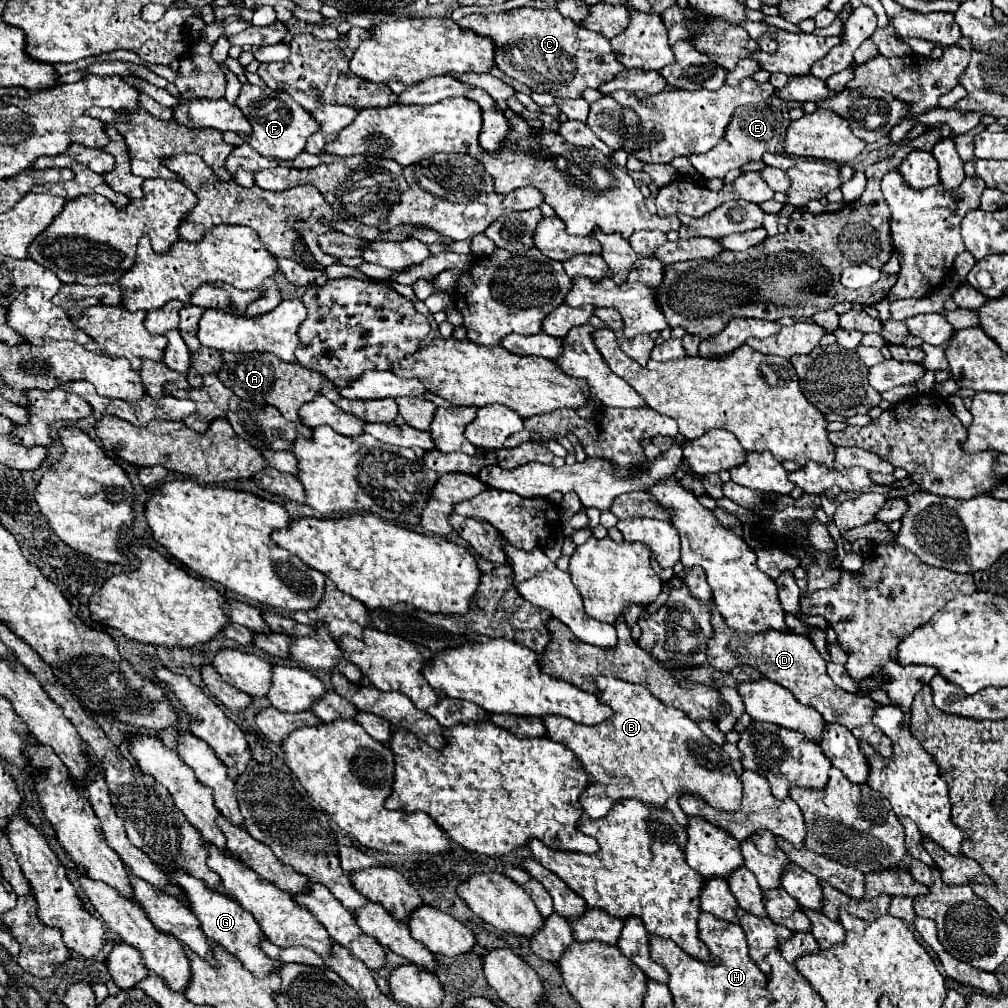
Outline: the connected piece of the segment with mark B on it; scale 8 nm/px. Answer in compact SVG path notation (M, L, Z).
M600 675L596 677L596 689L598 689L600 703L606 703L614 711L610 719L604 719L604 723L588 727L558 715L548 715L548 719L544 719L544 727L548 727L548 737L556 743L566 745L572 753L576 753L576 759L582 763L582 769L592 775L592 783L580 795L582 809L590 819L602 819L620 799L634 797L634 799L640 799L642 803L662 807L672 795L680 797L682 793L700 795L714 809L722 809L730 813L740 809L742 783L730 767L728 753L724 753L714 741L710 741L692 719L688 719L682 711L660 703L642 685Z

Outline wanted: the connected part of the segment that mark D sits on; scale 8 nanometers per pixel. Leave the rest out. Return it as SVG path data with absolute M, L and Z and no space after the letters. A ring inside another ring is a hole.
M700 567L684 569L684 583L694 599L708 605L710 609L710 623L712 623L712 637L708 641L708 663L720 671L732 671L736 665L748 663L754 669L758 669L764 677L772 679L774 683L790 689L794 697L800 703L806 703L814 707L828 723L838 723L848 727L856 739L868 741L880 755L890 755L892 743L890 739L872 723L872 713L876 709L876 703L866 695L848 693L832 683L832 679L826 673L826 661L822 661L820 653L812 645L812 641L798 633L782 633L782 631L766 631L764 635L740 635L740 631L732 631L724 623L724 617L716 611L712 601L712 591L704 579L704 571Z

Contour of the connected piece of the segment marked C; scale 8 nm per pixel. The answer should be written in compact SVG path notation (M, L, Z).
M520 7L490 15L476 13L468 17L468 27L478 35L488 35L496 43L496 69L536 93L578 99L586 87L596 89L624 71L608 39L580 27L572 19L564 19L556 9Z

